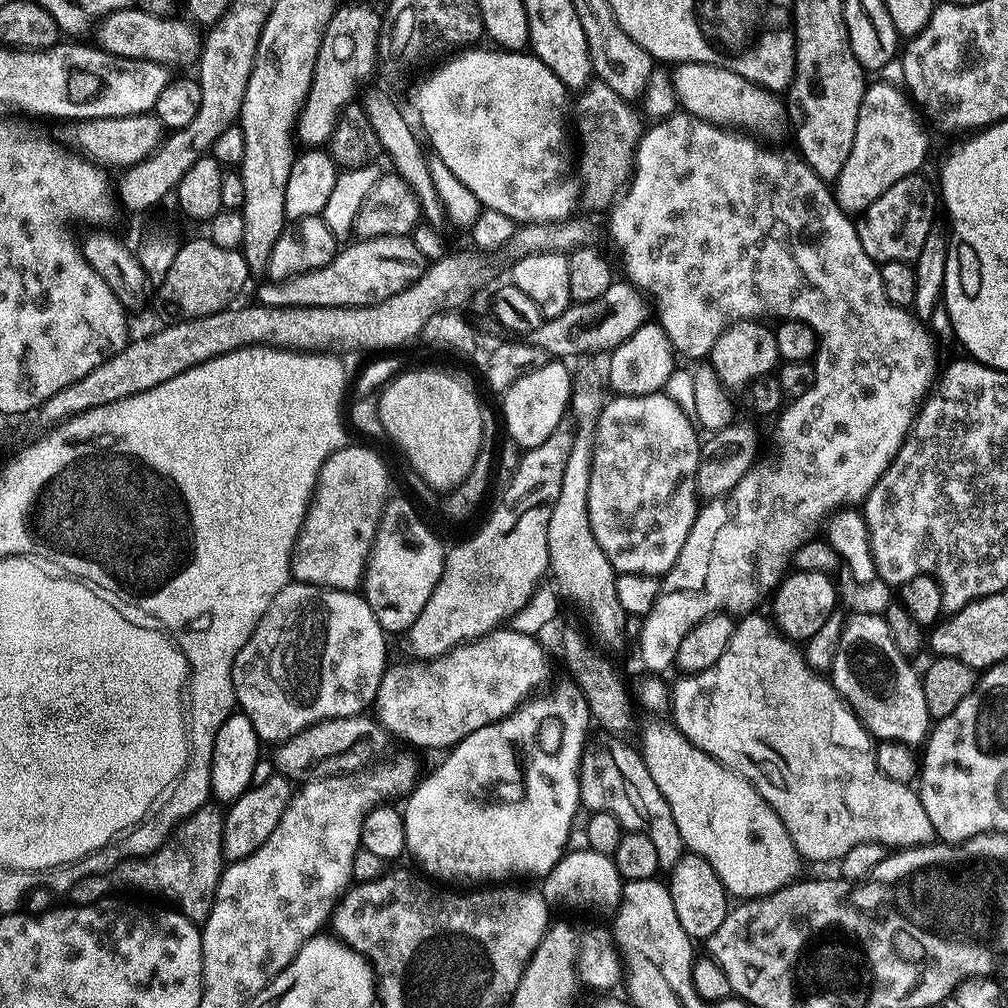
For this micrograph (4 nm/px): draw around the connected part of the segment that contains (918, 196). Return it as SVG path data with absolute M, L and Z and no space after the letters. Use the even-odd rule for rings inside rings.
M913 174L902 177L881 197L865 209L858 220L862 250L875 260L877 265L886 262L906 262L912 264L917 260L925 245L926 236L934 225L938 208L938 192L920 177Z

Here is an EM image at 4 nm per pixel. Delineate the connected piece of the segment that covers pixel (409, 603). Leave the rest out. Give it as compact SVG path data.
M393 495L387 501L380 515L376 527L376 537L372 548L368 551L368 562L364 566L364 579L362 581L362 595L364 601L370 606L374 618L383 626L385 633L407 633L408 629L422 614L426 602L430 602L430 594L434 594L434 586L444 569L445 545L440 545L440 540L424 525L422 517L416 513L416 508L404 496Z

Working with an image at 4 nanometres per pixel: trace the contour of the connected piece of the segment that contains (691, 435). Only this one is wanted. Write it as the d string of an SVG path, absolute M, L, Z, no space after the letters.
M663 391L650 392L644 395L623 396L616 394L605 403L599 415L595 417L596 433L591 433L590 447L592 449L592 461L590 462L590 484L588 486L588 517L590 526L594 530L594 538L598 538L598 546L610 558L612 567L617 573L639 572L642 576L663 577L669 572L682 554L682 546L686 546L686 538L690 534L690 526L694 526L694 518L698 511L698 491L696 488L696 475L698 474L698 462L700 461L701 437L696 437L696 428L688 415L676 405Z

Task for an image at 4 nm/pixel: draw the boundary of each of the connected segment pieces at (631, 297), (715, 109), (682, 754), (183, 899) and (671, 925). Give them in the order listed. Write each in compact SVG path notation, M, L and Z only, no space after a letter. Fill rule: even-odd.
M614 282L608 287L606 294L602 294L602 298L594 298L590 302L569 303L563 310L541 319L539 326L530 334L531 343L542 346L542 350L546 350L552 358L568 358L564 356L588 358L591 357L588 356L591 352L611 353L613 348L626 342L626 338L630 338L630 334L634 334L634 330L638 330L638 326L642 326L649 319L648 304L644 301L645 293L631 282L623 283Z
M677 63L675 68L676 72L671 73L672 85L679 107L687 115L697 116L710 126L725 124L728 128L741 128L764 140L780 140L787 132L789 135L790 117L785 101L777 93L742 78L742 74L719 68L717 64Z
M652 720L641 730L638 751L646 762L646 770L650 770L650 778L654 778L654 786L658 786L670 806L670 814L674 814L674 822L678 826L678 834L682 834L685 849L706 858L724 884L725 892L733 897L768 896L784 887L796 876L798 853L776 811L764 801L762 794L758 794L746 777L691 744L675 723L665 720Z
M206 803L176 825L156 852L125 860L118 869L118 876L144 892L157 892L158 895L165 896L169 900L165 901L175 906L184 917L197 926L203 926L210 918L220 876L226 867L223 833L224 812L215 803Z
M659 879L630 880L623 885L620 906L614 913L616 921L610 924L614 944L626 944L644 956L650 958L650 966L656 966L664 984L670 984L672 970L684 968L686 974L692 974L694 941L682 930L682 922L678 922L678 914L674 914L674 898L670 898L667 883Z

